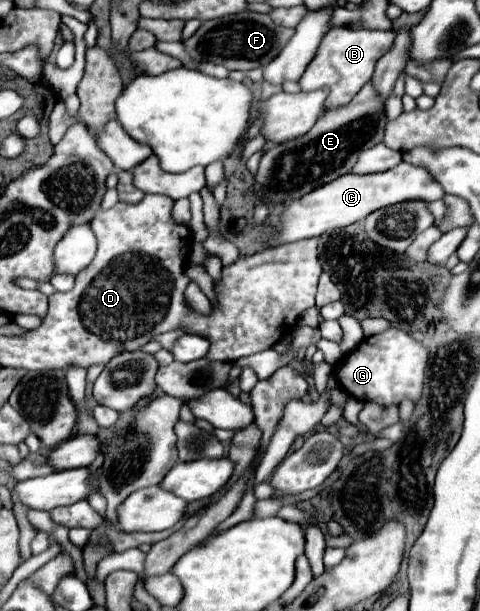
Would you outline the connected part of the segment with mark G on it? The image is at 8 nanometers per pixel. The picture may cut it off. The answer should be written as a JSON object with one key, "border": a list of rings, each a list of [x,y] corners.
{"border":[[[389,328],[381,334],[365,338],[351,354],[339,364],[339,384],[359,400],[371,400],[383,406],[399,404],[403,398],[419,400],[423,390],[423,376],[427,366],[427,350],[421,342],[413,340],[405,330]]]}

